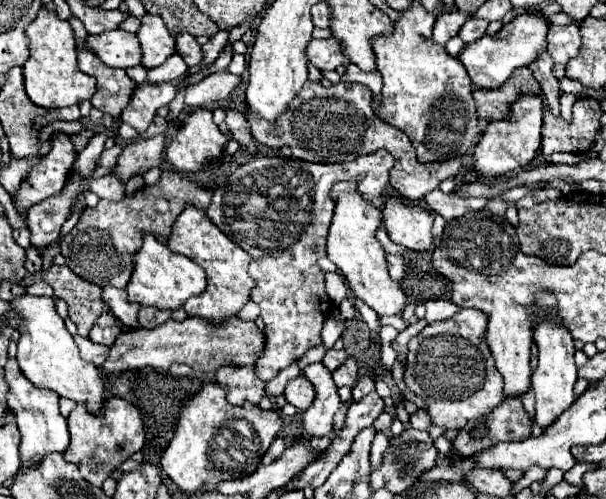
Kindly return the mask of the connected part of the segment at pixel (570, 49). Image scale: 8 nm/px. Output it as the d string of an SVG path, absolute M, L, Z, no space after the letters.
M550 26L548 30L548 52L556 64L568 64L580 52L580 28L570 26Z

